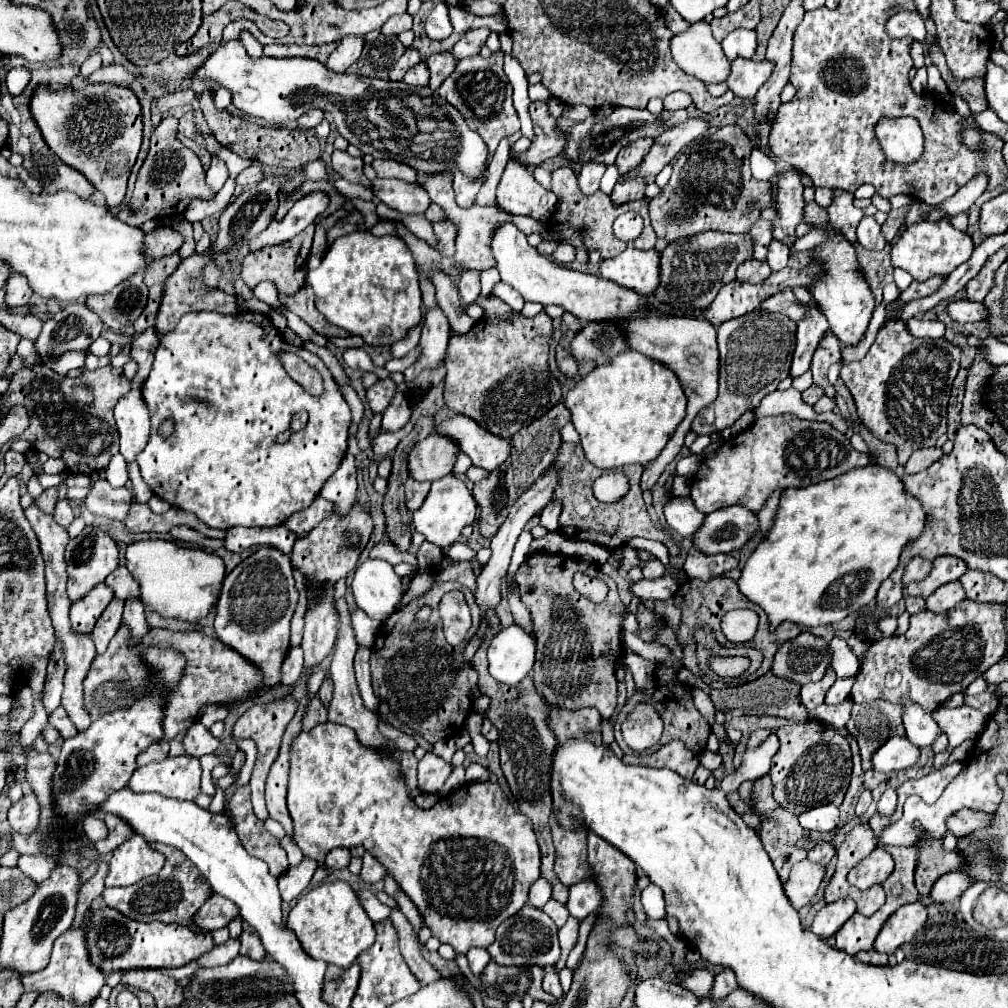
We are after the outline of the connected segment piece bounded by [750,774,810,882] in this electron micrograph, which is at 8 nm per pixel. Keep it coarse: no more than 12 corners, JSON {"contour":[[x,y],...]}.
{"contour":[[770,776],[752,784],[750,810],[780,880],[806,858],[798,818],[772,798]]}

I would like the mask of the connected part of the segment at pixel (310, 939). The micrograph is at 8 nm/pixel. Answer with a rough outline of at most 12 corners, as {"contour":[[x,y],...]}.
{"contour":[[342,880],[306,892],[290,910],[312,958],[348,968],[376,934]]}

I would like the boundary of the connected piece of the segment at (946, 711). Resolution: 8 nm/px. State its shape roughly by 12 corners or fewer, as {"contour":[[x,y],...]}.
{"contour":[[940,706],[932,718],[948,736],[935,755],[941,768],[958,744],[976,740],[988,716],[970,706]]}

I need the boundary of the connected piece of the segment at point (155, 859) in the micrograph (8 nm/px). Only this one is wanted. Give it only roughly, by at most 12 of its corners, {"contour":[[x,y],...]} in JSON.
{"contour":[[134,834],[110,856],[106,886],[130,886],[164,866]]}

